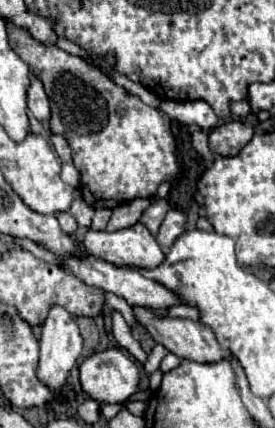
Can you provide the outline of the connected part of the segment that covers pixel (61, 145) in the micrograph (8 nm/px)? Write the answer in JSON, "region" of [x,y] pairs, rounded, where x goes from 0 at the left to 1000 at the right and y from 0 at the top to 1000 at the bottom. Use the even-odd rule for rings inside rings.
{"region":[[[193,313],[193,318],[185,318],[185,336],[193,336],[207,364],[215,364],[229,379],[258,379],[258,346],[251,346],[251,336],[244,336],[244,327],[236,327],[229,318]]]}

